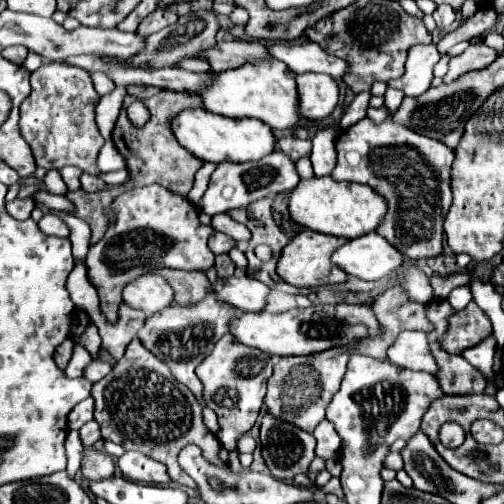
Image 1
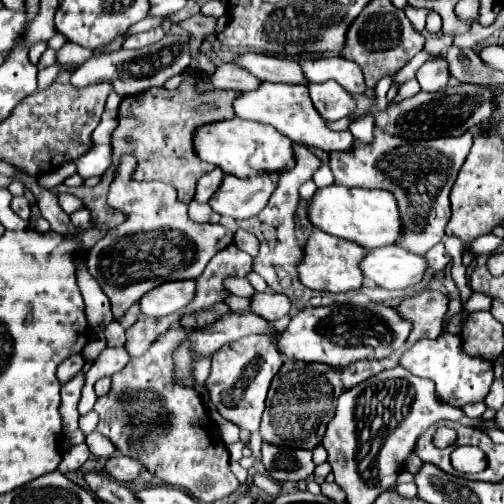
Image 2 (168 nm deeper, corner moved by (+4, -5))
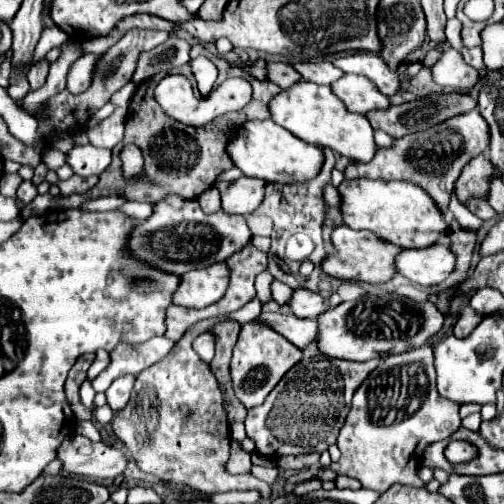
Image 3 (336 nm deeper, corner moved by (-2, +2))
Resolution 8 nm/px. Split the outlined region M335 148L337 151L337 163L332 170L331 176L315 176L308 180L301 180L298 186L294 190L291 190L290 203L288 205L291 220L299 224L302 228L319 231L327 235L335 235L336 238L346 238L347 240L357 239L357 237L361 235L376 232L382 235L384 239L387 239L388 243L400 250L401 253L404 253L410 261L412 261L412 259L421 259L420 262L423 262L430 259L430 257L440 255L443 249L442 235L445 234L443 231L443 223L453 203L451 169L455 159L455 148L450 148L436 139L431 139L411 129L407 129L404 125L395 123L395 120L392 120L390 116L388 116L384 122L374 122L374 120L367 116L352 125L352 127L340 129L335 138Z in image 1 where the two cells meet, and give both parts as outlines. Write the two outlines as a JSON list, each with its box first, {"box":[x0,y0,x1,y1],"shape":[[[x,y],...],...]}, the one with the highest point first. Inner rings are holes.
[{"box":[332,116,455,262],"shape":[[[368,116],[352,125],[338,131],[335,138],[337,163],[332,170],[332,179],[339,182],[358,182],[368,185],[385,197],[388,211],[376,233],[382,235],[392,246],[407,256],[408,260],[421,259],[420,262],[436,257],[442,253],[443,223],[453,203],[451,190],[451,169],[455,159],[455,148],[444,143],[420,135],[407,129],[404,125],[395,123],[390,116],[384,122],[374,122]]]},{"box":[289,176,388,240],"shape":[[[315,176],[301,180],[298,186],[291,190],[289,200],[291,220],[302,228],[347,240],[357,239],[367,233],[375,233],[388,211],[385,197],[372,187],[358,182],[338,183],[332,179],[332,176]]]}]

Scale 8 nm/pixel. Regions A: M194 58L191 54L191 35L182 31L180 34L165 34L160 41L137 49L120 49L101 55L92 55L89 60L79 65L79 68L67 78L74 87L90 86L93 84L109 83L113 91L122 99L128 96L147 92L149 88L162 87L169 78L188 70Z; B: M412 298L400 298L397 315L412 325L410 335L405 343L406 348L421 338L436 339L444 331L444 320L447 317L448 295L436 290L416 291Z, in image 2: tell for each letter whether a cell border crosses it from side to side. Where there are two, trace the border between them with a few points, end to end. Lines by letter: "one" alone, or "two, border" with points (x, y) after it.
A: one
B: one

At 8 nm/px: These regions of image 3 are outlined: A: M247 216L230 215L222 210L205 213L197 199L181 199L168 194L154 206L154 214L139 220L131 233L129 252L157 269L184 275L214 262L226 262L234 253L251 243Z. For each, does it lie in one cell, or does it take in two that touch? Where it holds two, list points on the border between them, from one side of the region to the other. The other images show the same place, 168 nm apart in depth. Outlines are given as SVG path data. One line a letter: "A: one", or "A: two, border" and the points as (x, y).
A: one

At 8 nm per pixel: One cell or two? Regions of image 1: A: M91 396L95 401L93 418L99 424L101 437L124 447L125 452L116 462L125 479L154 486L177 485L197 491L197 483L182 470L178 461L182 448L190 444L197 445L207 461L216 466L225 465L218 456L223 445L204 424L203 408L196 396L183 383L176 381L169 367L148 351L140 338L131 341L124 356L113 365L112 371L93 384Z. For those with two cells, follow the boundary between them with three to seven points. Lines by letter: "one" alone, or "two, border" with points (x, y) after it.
A: two, border (125, 450), (138, 450), (158, 460), (165, 467), (172, 484)

